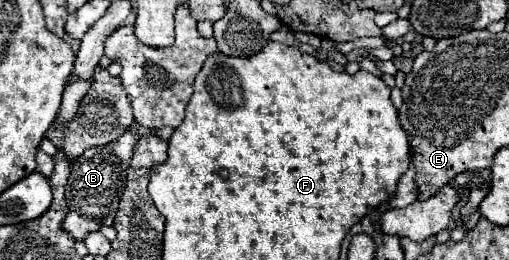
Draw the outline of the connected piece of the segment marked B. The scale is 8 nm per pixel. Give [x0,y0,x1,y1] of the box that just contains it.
[63,124,145,240]

